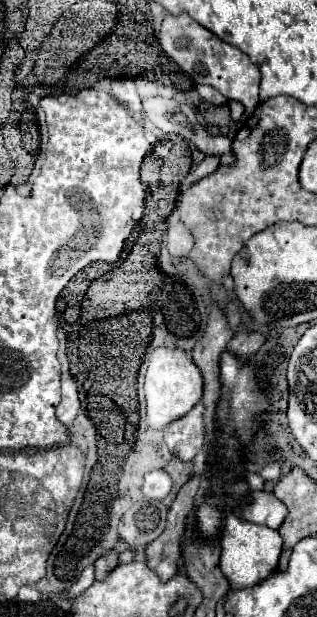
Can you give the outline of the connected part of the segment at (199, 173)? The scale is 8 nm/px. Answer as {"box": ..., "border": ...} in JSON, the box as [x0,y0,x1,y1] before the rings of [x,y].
{"box":[184,157,218,187],"border":[[[206,157],[194,171],[190,171],[188,175],[186,175],[186,179],[184,179],[184,187],[190,187],[190,183],[194,183],[194,181],[198,181],[198,179],[204,179],[208,173],[212,173],[212,171],[216,171],[216,167],[218,167],[218,157]]]}

